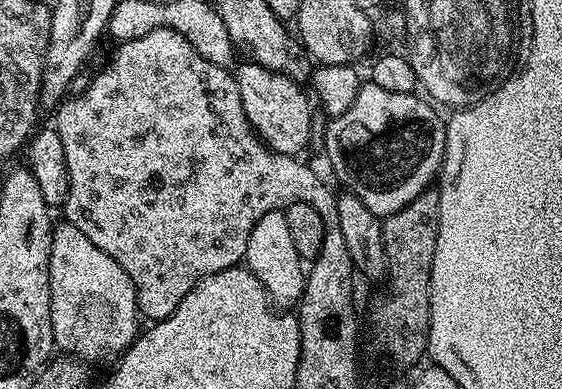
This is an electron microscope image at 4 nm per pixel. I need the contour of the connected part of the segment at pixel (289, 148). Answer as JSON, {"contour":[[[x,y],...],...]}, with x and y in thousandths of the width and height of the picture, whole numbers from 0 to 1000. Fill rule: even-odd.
{"contour":[[[447,157],[429,159],[418,175],[416,190],[423,239],[431,249],[431,280],[445,321],[456,334],[456,344],[470,360],[470,370],[482,388],[532,401],[534,386],[546,373],[548,357],[557,355],[559,288],[555,288],[557,267],[552,262],[550,237],[546,231],[541,237],[534,226],[539,221],[514,193],[482,183]]]}

